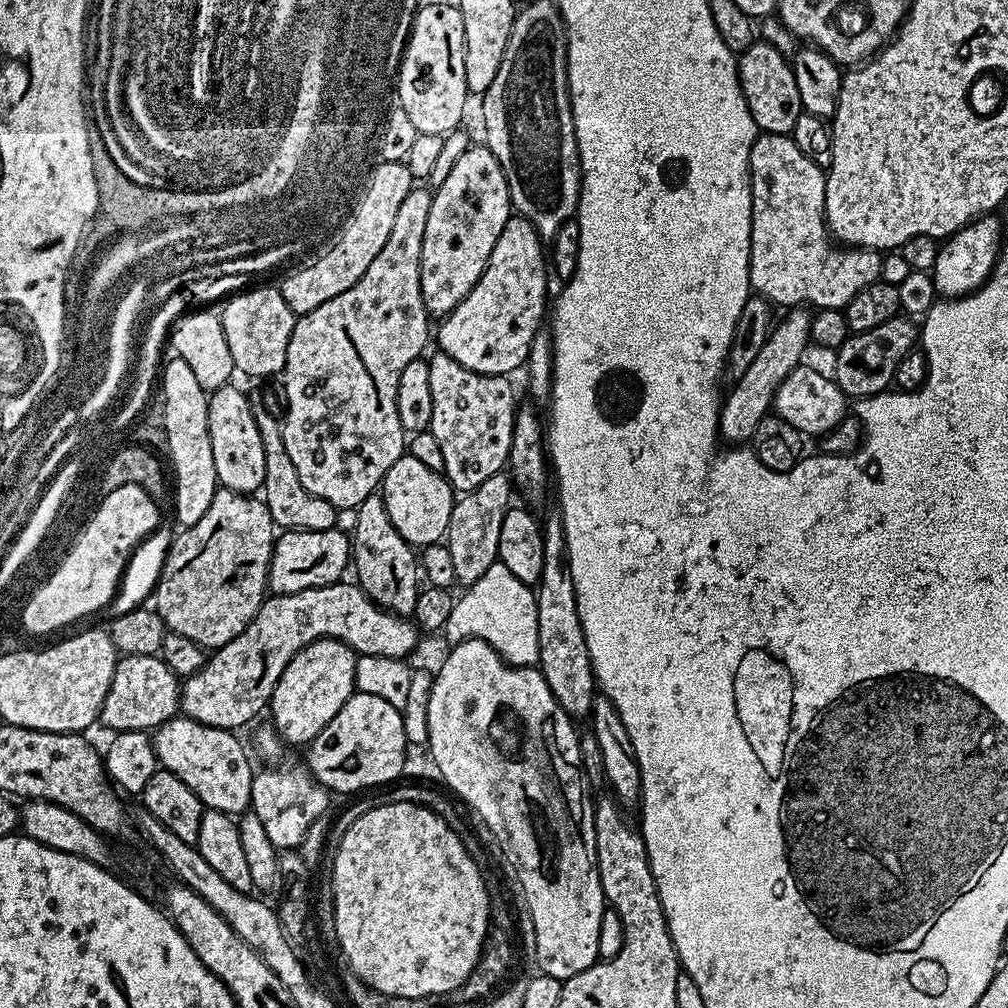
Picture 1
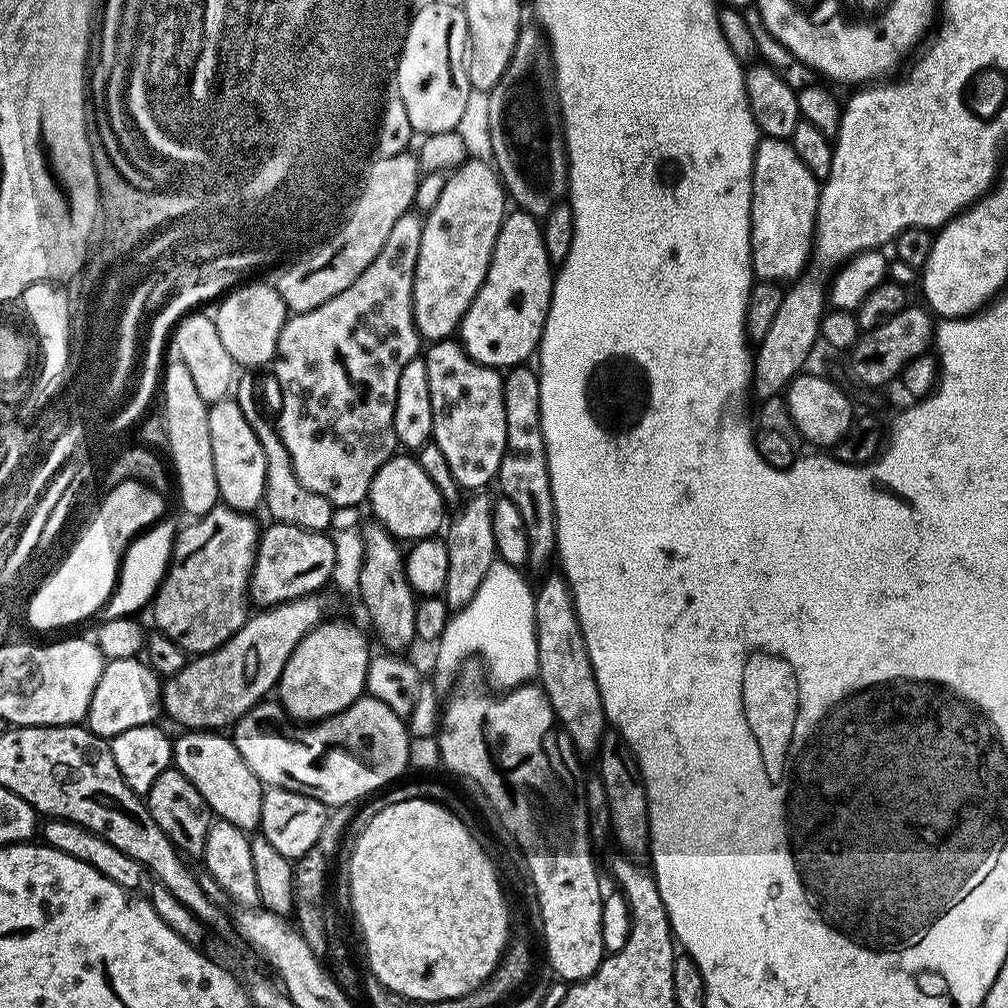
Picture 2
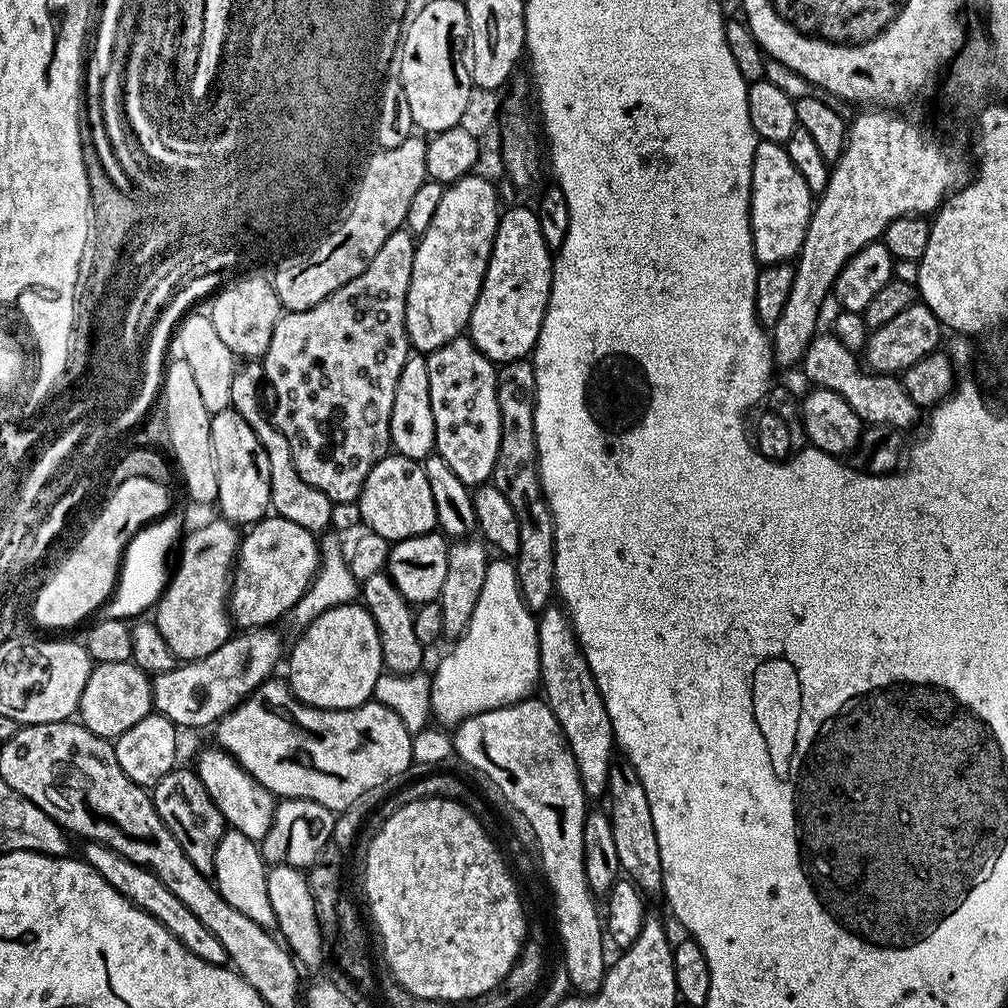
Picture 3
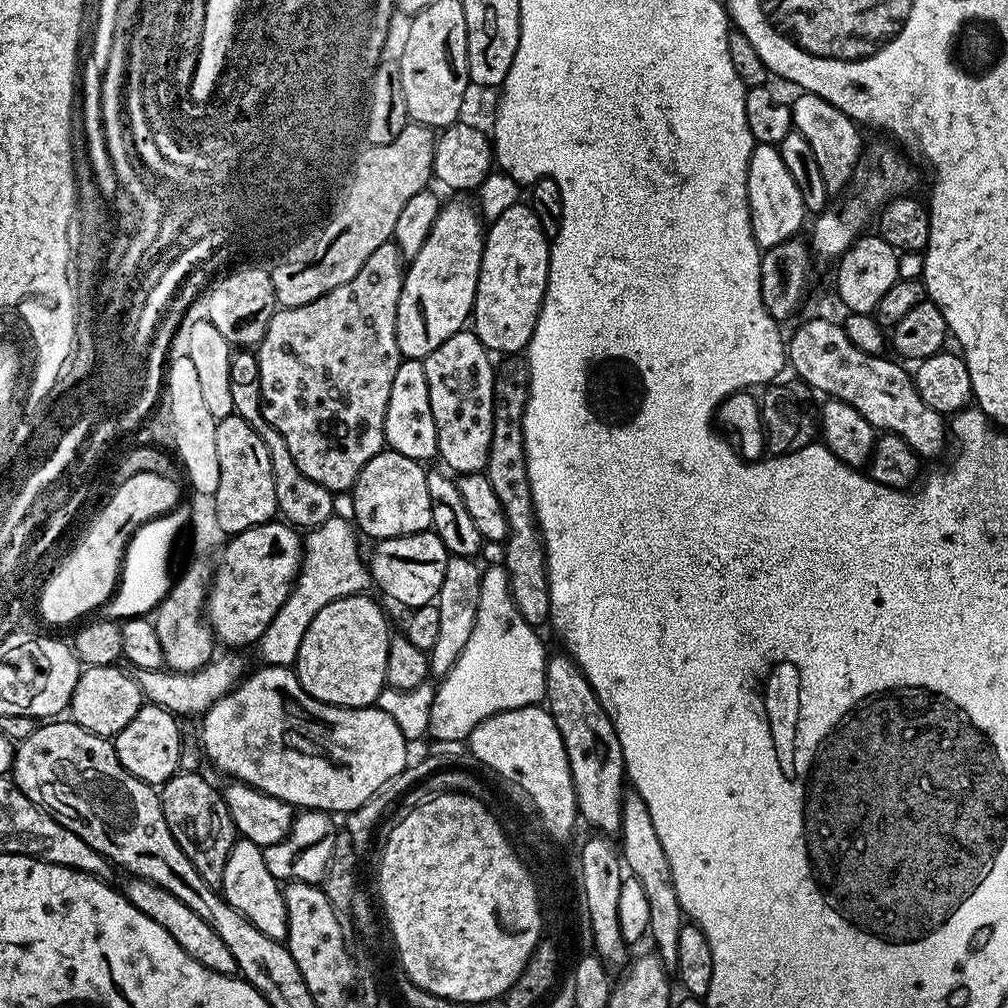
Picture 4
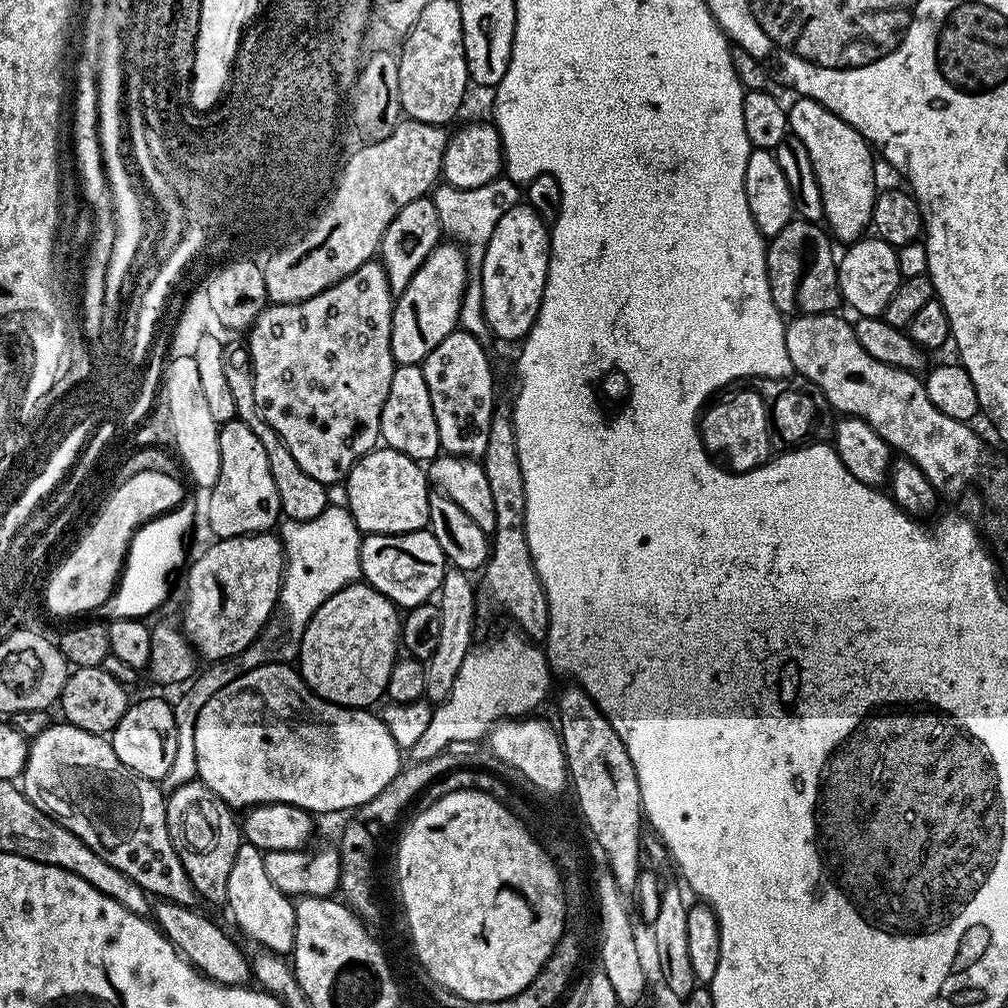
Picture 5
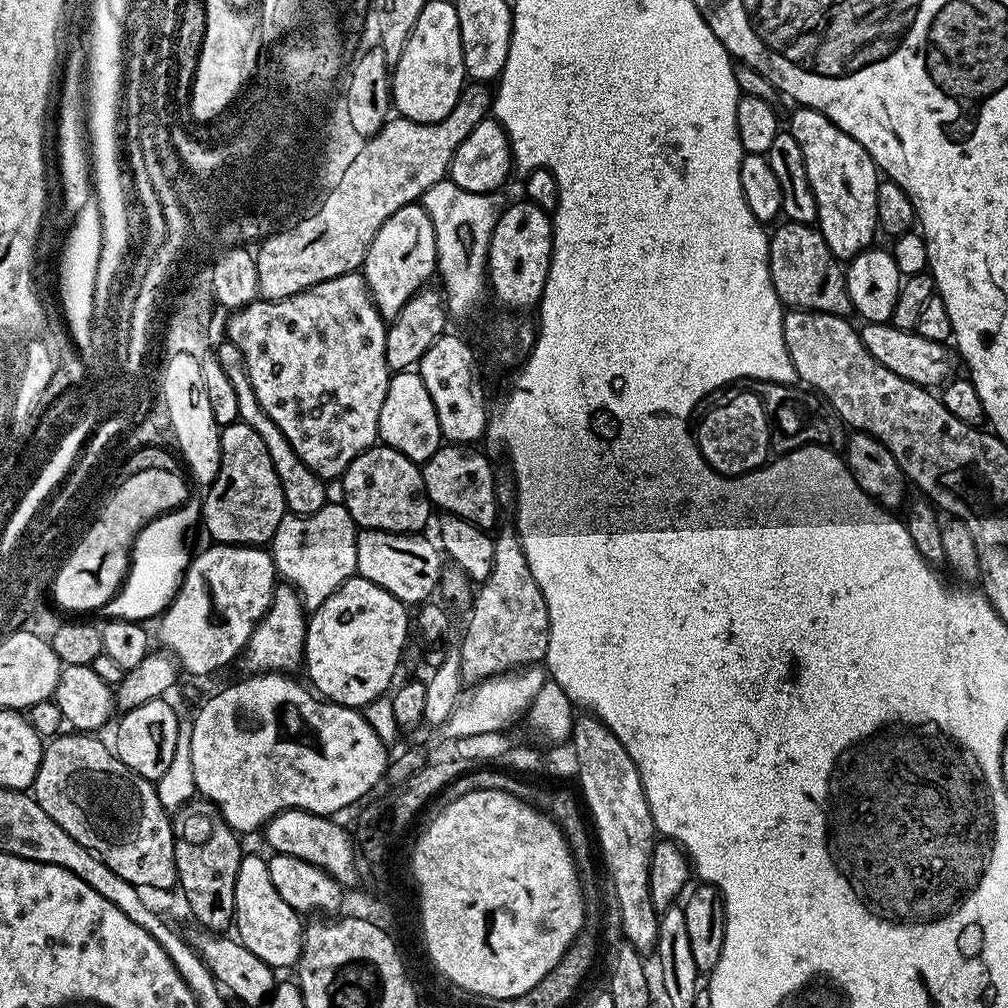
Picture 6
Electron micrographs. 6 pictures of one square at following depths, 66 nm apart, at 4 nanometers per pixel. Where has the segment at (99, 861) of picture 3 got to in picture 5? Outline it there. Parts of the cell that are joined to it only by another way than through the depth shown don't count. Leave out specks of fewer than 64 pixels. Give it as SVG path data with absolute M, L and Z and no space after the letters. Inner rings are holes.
M160 902L155 905L154 923L171 941L178 952L205 977L211 978L217 984L225 986L248 986L253 983L252 966L249 957L211 920L195 907L186 904Z

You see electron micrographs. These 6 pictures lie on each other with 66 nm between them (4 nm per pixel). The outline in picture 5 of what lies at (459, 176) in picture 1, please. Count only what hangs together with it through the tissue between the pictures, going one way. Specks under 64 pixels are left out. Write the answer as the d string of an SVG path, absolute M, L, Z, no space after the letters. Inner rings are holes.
M441 242L436 245L392 305L390 354L397 365L423 365L430 350L434 350L442 338L457 331L460 302L464 298L469 275L464 253L455 243Z

